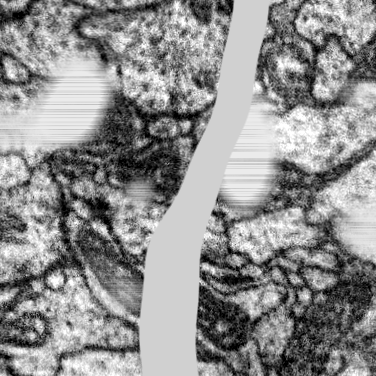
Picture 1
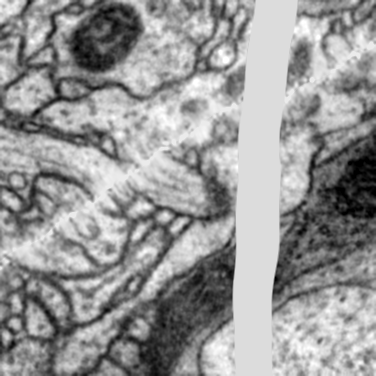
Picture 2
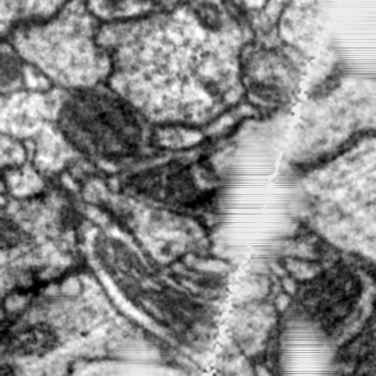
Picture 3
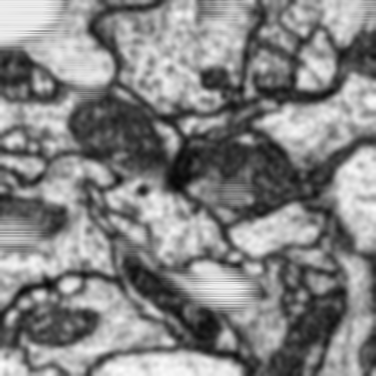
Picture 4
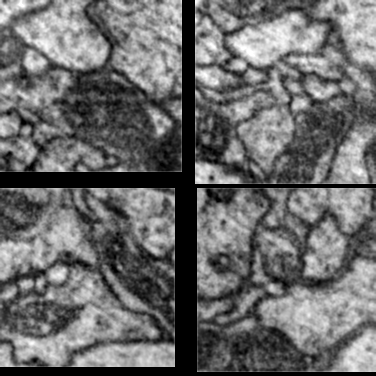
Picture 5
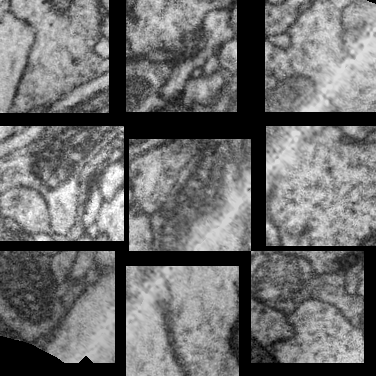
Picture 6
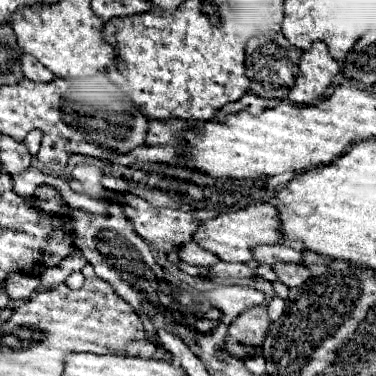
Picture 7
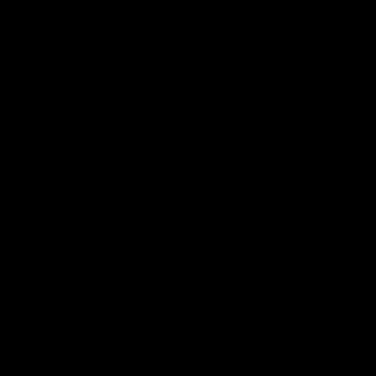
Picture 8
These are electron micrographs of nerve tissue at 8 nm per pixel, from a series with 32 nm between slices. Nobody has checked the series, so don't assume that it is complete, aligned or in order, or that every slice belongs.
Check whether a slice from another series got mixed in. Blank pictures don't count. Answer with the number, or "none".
2

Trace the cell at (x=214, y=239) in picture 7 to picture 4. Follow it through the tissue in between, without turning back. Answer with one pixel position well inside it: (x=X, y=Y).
(x=295, y=224)

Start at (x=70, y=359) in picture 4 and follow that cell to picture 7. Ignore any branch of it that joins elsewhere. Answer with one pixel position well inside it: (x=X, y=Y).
(x=30, y=350)

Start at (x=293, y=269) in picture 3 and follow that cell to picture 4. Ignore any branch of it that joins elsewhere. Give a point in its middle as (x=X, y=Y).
(x=319, y=285)

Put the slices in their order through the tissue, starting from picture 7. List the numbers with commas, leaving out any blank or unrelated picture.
7, 6, 3, 1, 5, 4

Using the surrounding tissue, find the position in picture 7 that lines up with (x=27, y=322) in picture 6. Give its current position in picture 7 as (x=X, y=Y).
(x=361, y=295)

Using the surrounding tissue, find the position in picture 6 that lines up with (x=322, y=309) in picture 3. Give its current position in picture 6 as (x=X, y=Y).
(x=17, y=276)

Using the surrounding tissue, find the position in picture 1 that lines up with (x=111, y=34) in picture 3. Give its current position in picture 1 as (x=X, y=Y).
(x=103, y=26)

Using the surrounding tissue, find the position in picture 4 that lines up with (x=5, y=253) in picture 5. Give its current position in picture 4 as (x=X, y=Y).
(x=19, y=263)

